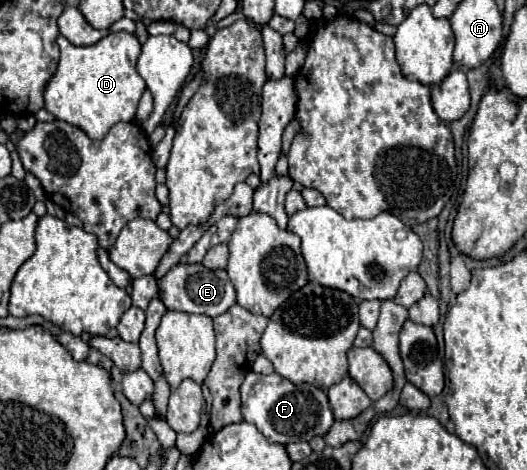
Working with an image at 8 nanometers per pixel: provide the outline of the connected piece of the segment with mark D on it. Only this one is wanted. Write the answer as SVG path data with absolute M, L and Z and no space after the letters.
M111 32L91 46L75 46L65 36L59 36L57 44L61 50L61 58L57 72L45 86L45 108L57 120L65 120L77 128L83 128L83 132L87 132L87 136L93 140L103 140L111 126L117 122L131 122L135 118L141 94L145 92L145 80L137 72L137 58L141 48L139 40L129 32Z

